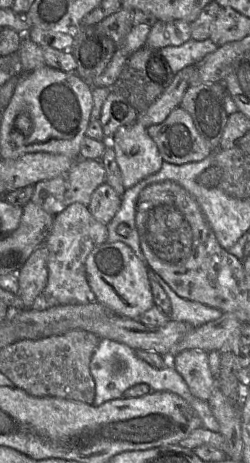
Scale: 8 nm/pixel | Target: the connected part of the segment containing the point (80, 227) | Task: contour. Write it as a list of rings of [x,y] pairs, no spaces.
[[[73,203],[55,216],[51,231],[44,244],[48,250],[48,280],[42,293],[40,306],[88,304],[96,297],[88,283],[86,259],[92,250],[108,240],[107,225],[97,221],[87,206]]]

